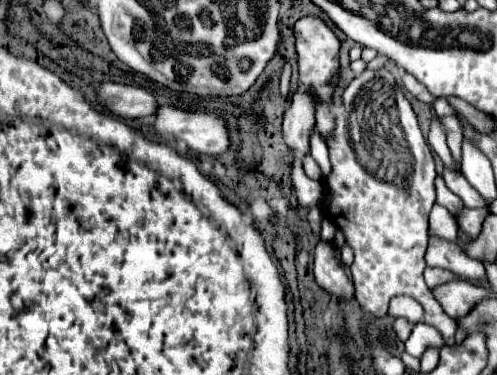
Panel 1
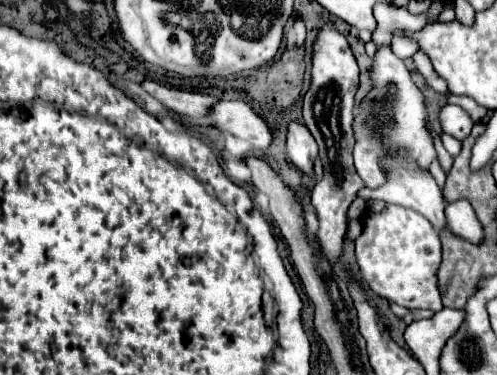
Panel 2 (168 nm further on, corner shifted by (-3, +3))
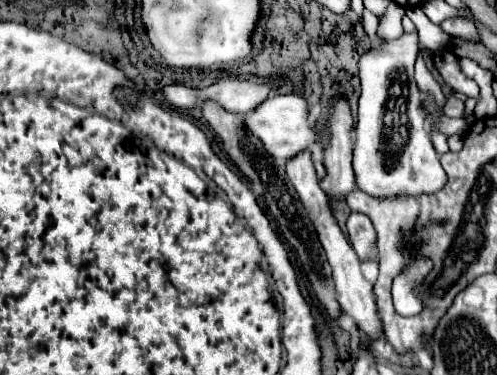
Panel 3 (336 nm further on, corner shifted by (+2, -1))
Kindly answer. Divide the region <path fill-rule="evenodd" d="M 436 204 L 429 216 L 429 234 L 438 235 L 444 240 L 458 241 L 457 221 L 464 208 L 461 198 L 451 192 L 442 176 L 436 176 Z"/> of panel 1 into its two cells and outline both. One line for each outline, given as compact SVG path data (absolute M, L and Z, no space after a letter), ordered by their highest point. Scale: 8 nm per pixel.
M443 175L436 176L434 184L436 188L436 203L445 207L450 213L450 216L452 216L452 219L457 222L458 219L461 218L464 208L461 198L457 194L451 192L451 190L445 185Z
M436 203L429 216L429 234L438 235L444 240L458 241L457 222L452 219L445 207Z

